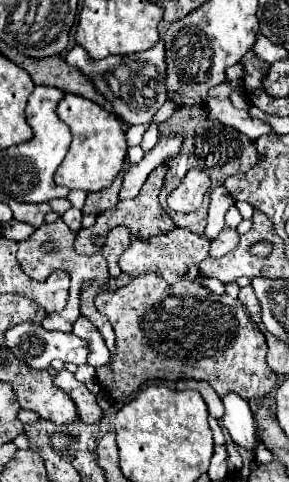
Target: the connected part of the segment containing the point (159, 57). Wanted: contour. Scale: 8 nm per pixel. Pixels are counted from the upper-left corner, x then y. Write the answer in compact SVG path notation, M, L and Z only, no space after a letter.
M163 41L155 47L137 53L137 55L113 55L105 59L91 59L81 45L75 45L67 55L65 61L77 67L85 77L91 79L95 89L111 101L113 111L127 121L129 125L149 125L151 119L157 115L159 107L165 101L165 49Z

